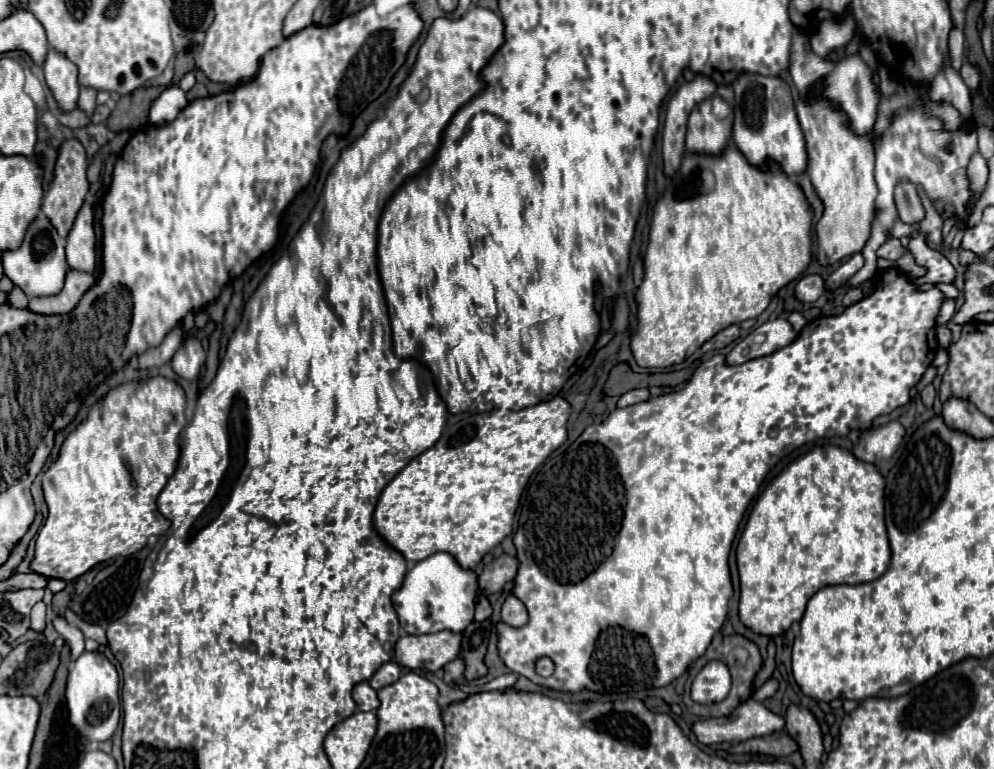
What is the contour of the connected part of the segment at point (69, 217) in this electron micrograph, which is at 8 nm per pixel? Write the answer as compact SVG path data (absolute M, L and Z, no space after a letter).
M66 140L60 148L58 160L56 160L56 176L54 182L50 186L50 190L44 194L44 202L42 202L42 212L48 216L48 220L54 224L54 228L58 230L58 234L62 238L66 238L66 234L70 232L74 218L84 202L84 196L88 192L88 180L86 180L86 168L88 168L88 160L86 160L86 152L84 146L78 140Z

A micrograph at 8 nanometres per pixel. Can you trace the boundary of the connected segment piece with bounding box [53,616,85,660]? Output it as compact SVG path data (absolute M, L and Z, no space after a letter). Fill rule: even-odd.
M57 616L53 620L53 625L58 633L67 641L71 650L71 657L73 660L76 660L82 652L85 651L84 636L82 632L68 624L61 616Z

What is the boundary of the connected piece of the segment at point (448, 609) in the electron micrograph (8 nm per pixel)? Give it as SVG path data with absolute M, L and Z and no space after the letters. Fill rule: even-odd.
M436 552L408 570L402 586L392 596L392 604L400 626L408 634L432 634L440 630L462 632L474 620L476 590L478 576L474 570L462 568L448 552Z

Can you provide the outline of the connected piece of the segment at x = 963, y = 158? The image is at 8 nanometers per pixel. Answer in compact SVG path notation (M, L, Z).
M908 110L908 112L900 112L892 118L888 130L884 132L882 138L882 148L878 148L876 152L876 184L878 184L878 198L876 198L876 212L874 212L874 220L872 220L872 232L870 238L866 242L866 246L862 248L862 256L864 256L864 266L846 282L846 286L854 288L866 280L870 280L876 272L876 250L888 240L888 234L898 219L898 212L895 206L894 197L892 195L892 186L896 186L896 182L900 180L912 180L924 186L926 194L934 200L936 208L940 212L944 210L952 210L966 226L966 218L970 212L968 206L968 198L972 196L970 188L968 188L968 178L966 178L966 164L970 160L972 154L978 152L978 140L976 140L976 132L964 132L962 128L958 128L956 132L948 132L944 130L944 126L940 124L940 120L936 118L926 118L922 114L922 110Z

